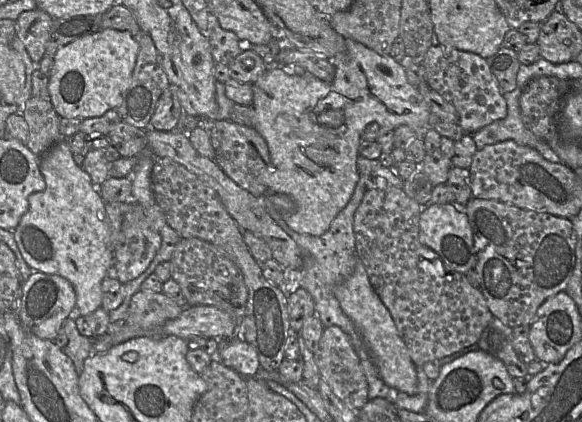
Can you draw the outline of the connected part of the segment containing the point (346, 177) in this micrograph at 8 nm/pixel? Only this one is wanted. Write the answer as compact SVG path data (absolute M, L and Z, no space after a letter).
M345 39L345 52L329 58L335 66L331 82L310 73L288 73L286 67L271 65L252 83L254 109L253 128L265 139L270 154L268 192L284 194L294 202L294 209L285 215L285 222L295 232L322 235L337 214L348 203L359 180L357 157L363 129L369 123L395 129L407 125L422 136L429 127L429 108L418 89L409 83L404 68L389 55L380 55L365 45Z

